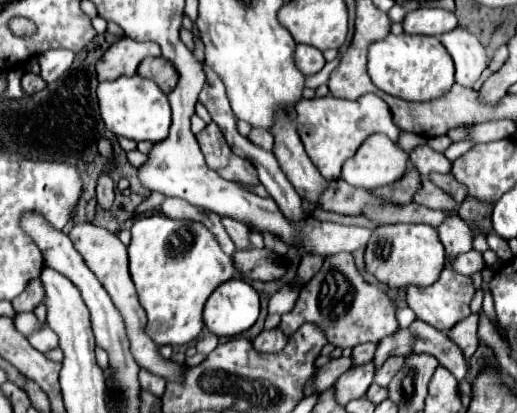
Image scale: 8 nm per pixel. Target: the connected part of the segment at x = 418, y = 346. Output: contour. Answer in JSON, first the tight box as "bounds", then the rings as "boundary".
{"bounds":[408,319,468,383],"boundary":[[[420,319],[412,321],[408,329],[414,337],[412,353],[430,353],[430,355],[434,355],[438,359],[438,363],[444,365],[456,377],[458,383],[466,377],[468,365],[462,357],[462,351],[458,349],[458,345],[444,331],[438,331],[434,327],[430,327],[428,323],[420,321]]]}

